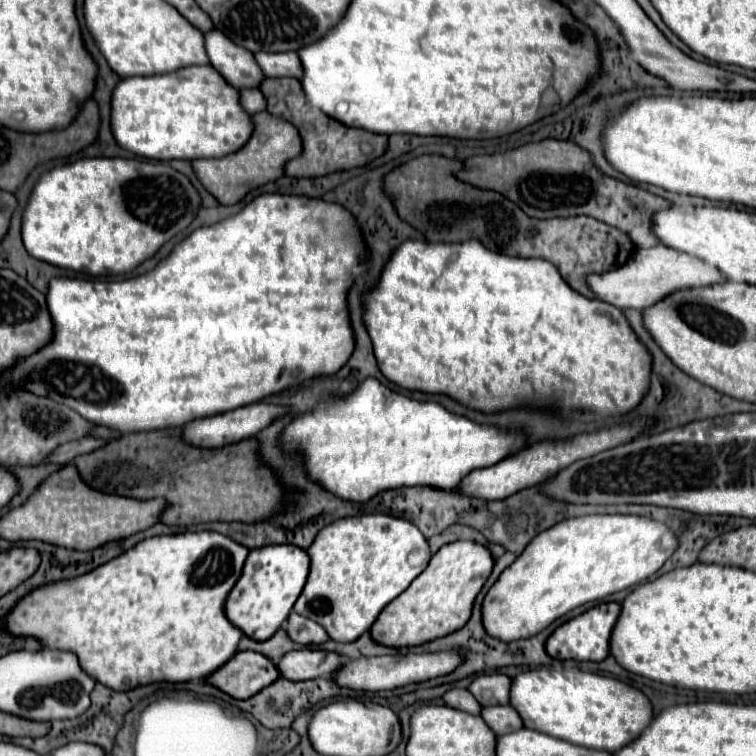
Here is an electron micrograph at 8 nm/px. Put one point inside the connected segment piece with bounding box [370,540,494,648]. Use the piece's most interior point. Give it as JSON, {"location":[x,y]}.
{"location":[439,602]}

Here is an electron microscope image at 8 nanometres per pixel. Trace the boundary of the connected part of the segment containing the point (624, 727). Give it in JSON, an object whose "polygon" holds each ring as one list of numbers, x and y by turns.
{"polygon":[[546,666,520,672,512,678,510,706,530,730,540,730,548,736,606,752,620,750,620,746,632,742,652,720,652,706,640,690,616,678]]}

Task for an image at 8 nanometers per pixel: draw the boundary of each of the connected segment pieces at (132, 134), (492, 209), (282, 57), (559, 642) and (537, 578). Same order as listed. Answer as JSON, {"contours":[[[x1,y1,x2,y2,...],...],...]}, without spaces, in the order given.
{"contours":[[[204,64,156,76,122,78,110,98,110,128,114,140,136,156,196,160,240,150,250,138,252,122,238,104,238,90]],[[424,154,418,156,410,162,404,162,402,166,394,168,392,172,388,172,384,176,384,192,388,194,388,198,392,200,398,216,402,220,406,220,408,224,412,224,414,228,418,228,428,240,434,242,464,242,470,238,478,238,486,244,486,248,494,250,494,252,502,252,508,256,532,256,532,258,544,258,548,262,552,262,562,278,580,294,584,296,592,296,592,292,588,292,586,284,584,284,584,276,586,274,600,274,600,272,608,272,608,270,616,270,620,268,634,252,634,244,630,242,630,238,626,234,622,234,620,230,602,224,590,216,574,216,574,218,550,218,550,220,534,220,528,218,514,202,510,202,506,196,492,192,492,190,480,190,476,186,464,184,454,176,454,170,460,168,458,160,450,160,438,154]],[[294,51,271,53,258,52,254,54,260,70,264,72,264,76,296,76,300,78,302,74,302,66,298,60,298,54]],[[608,602,608,604,598,604,590,608,588,612,564,622,558,626,552,636,546,642,546,652,552,658,562,658,562,660,592,660,592,662,602,662,610,654,610,634,614,630,614,624,620,616,620,604]],[[614,514,614,516,580,516,562,520,556,526,540,532,526,550,510,564,498,578,498,582,488,590,482,602,484,628,494,638,504,642,530,638,550,626,554,620,564,616,566,612,594,600,602,600,614,592,636,586,650,576,654,576,664,562,670,558,672,550,676,550,676,534,668,530,664,522,656,522,644,516,630,514]]]}

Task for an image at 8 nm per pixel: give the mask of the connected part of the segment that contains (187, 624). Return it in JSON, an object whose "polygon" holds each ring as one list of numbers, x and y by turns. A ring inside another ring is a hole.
{"polygon":[[182,532,182,534,172,534,172,536,154,536,154,538,146,538,142,542,138,542,134,548,130,548,128,552,120,554,118,558,114,558,112,562,98,566,96,570,78,576,74,580,62,580,62,582,54,582,42,588,32,590,24,600,18,602,18,606,4,618,6,620,6,628,16,634,16,636,34,636,38,638,46,648,60,648,60,650,70,650,78,656,80,666,98,682,102,682,104,686,112,688,112,690,132,690,140,684,150,684,150,682,190,682,190,680,206,680,208,674,214,674,220,666,224,666,224,662,228,662,228,658,232,658,238,652,238,644,242,640,242,630,236,628,224,612,226,606,226,598,228,592,232,590,232,586,238,582,244,562,248,558,248,548,240,546,238,542,234,542,232,538,218,534,218,532]]}

